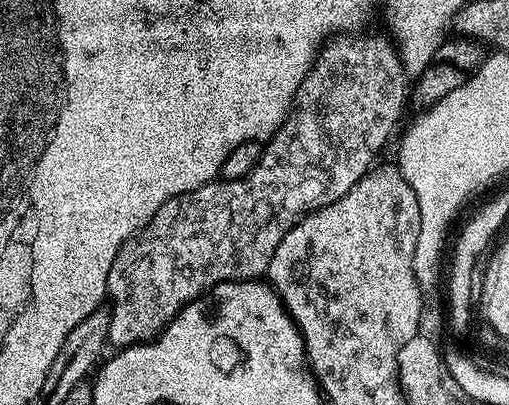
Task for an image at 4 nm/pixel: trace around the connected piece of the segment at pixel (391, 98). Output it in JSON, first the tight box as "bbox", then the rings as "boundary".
{"bbox":[106,31,408,347],"boundary":[[[355,31],[335,35],[318,50],[318,57],[314,60],[314,66],[304,75],[304,83],[296,91],[296,95],[290,104],[288,115],[280,128],[270,136],[270,140],[262,146],[260,163],[244,179],[235,181],[223,181],[215,179],[207,185],[196,187],[184,195],[176,195],[156,211],[156,215],[147,223],[143,229],[133,233],[129,239],[122,244],[116,259],[112,259],[112,271],[108,271],[108,283],[106,284],[106,295],[108,308],[110,310],[110,322],[108,323],[108,342],[114,347],[125,347],[128,345],[139,345],[142,341],[153,341],[161,333],[162,329],[172,318],[180,312],[190,301],[195,301],[202,296],[207,289],[213,285],[219,285],[225,281],[248,281],[263,276],[272,263],[272,255],[276,255],[276,247],[280,247],[280,239],[292,231],[294,224],[307,213],[315,213],[320,207],[336,203],[342,198],[362,176],[369,173],[375,164],[374,156],[386,145],[386,140],[394,133],[398,120],[402,117],[402,108],[408,105],[408,78],[406,69],[402,66],[401,52],[396,48],[395,42],[389,36],[381,37],[378,33],[366,33],[367,31]]]}

